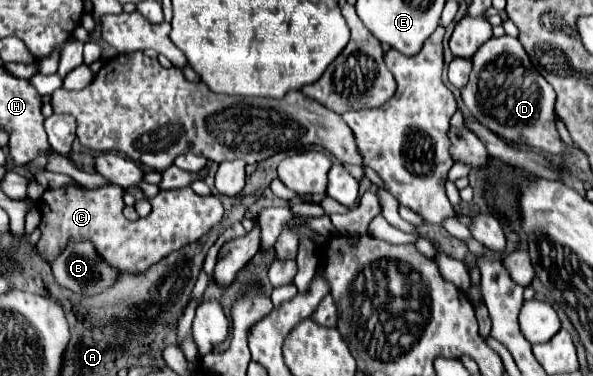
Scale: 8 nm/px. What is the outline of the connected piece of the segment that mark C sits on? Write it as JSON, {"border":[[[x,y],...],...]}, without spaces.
{"border":[[[67,185],[59,189],[47,189],[39,199],[41,239],[35,245],[37,255],[51,263],[55,257],[59,257],[67,243],[91,241],[97,255],[109,267],[117,267],[121,273],[137,275],[165,259],[171,251],[177,251],[201,239],[205,233],[209,233],[211,227],[221,221],[225,213],[221,201],[215,195],[203,197],[187,187],[159,191],[159,195],[151,199],[153,211],[147,217],[129,221],[121,213],[121,193],[123,189],[119,185],[107,185],[99,189],[79,189],[75,185]]]}

